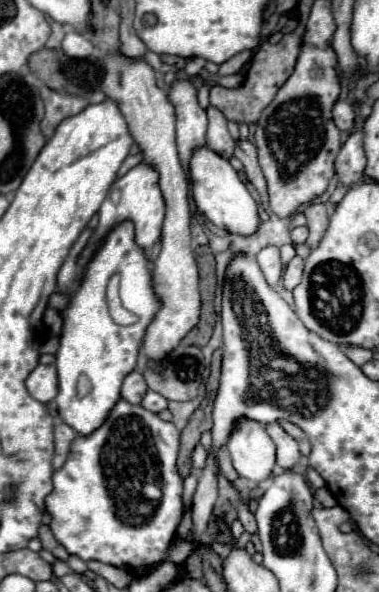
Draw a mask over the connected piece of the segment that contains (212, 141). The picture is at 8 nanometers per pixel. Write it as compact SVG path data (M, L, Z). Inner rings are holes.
M208 107L208 133L206 133L206 145L216 151L222 157L232 157L234 153L234 139L228 133L226 127L226 117L222 115L222 111L218 111L216 107Z

